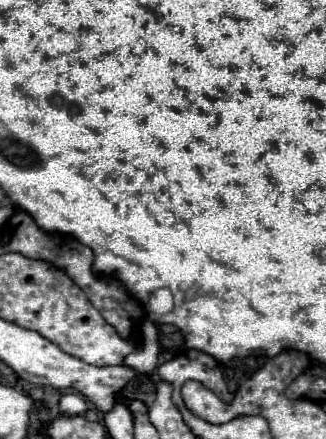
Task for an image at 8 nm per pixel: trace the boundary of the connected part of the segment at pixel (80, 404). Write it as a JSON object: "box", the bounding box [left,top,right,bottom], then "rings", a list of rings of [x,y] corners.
{"box":[60,393,88,415],"rings":[[[70,393],[70,395],[64,395],[60,399],[60,411],[64,415],[82,415],[82,413],[86,413],[86,409],[88,409],[86,401],[80,395]]]}

